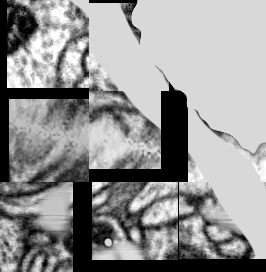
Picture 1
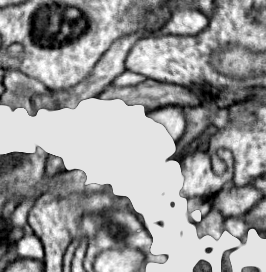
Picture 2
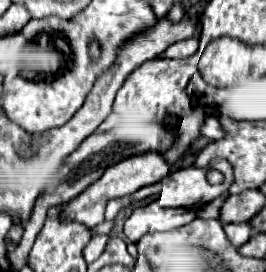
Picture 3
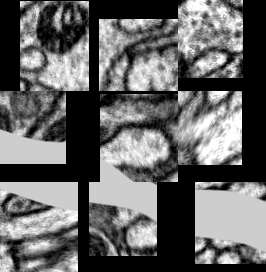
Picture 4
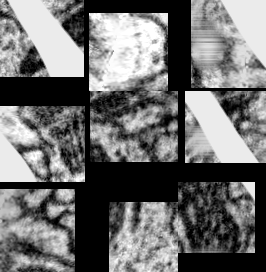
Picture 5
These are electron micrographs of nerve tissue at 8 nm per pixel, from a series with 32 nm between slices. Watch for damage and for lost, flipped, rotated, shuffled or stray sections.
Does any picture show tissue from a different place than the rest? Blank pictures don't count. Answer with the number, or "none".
5

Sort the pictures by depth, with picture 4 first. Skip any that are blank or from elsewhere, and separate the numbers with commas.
4, 1, 2, 3

